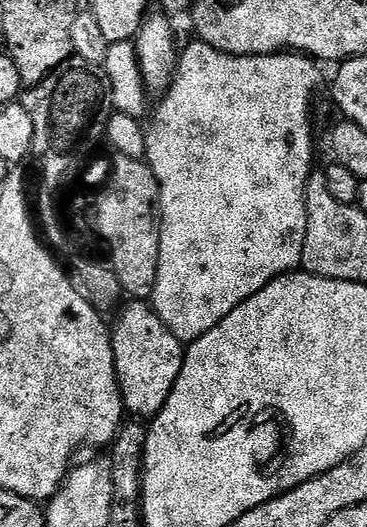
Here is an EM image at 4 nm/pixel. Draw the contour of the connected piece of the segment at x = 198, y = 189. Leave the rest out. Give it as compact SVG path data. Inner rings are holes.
M194 41L180 50L175 64L175 77L171 86L162 96L163 101L155 111L155 120L147 132L146 164L159 182L159 240L161 253L157 265L157 281L153 285L149 303L154 311L184 345L205 337L209 329L221 325L237 305L249 301L253 293L263 291L265 285L277 277L289 275L303 262L303 246L307 232L307 206L305 193L307 182L313 173L311 162L315 159L315 135L311 132L311 102L315 99L315 90L319 87L319 71L316 60L302 53L280 53L277 55L230 55L213 49L213 45Z

